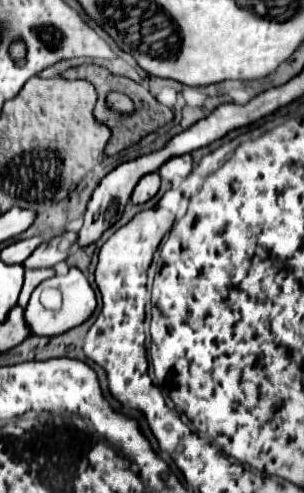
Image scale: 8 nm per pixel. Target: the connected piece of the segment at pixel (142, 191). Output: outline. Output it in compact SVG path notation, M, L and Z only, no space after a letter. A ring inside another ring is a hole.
M158 173L144 175L132 193L132 203L136 203L136 205L146 203L148 199L152 199L158 193L158 189L160 189L160 175Z

